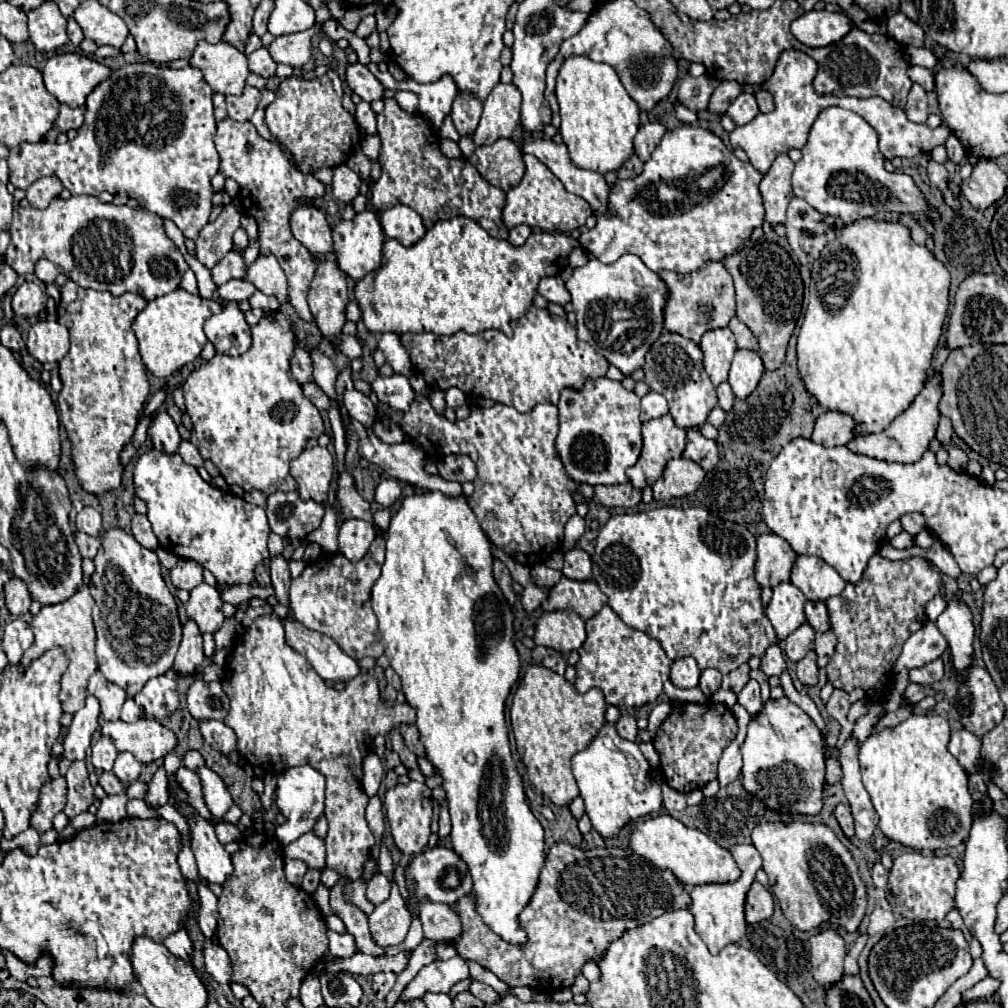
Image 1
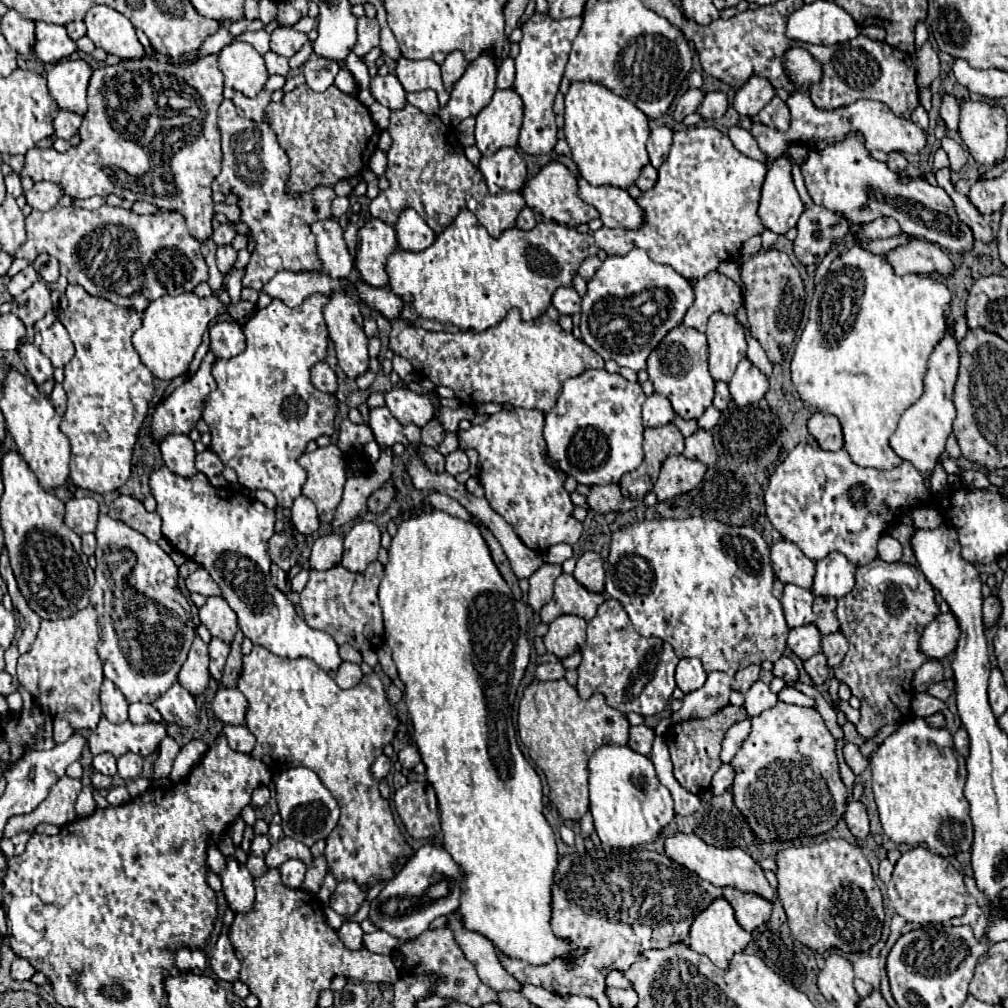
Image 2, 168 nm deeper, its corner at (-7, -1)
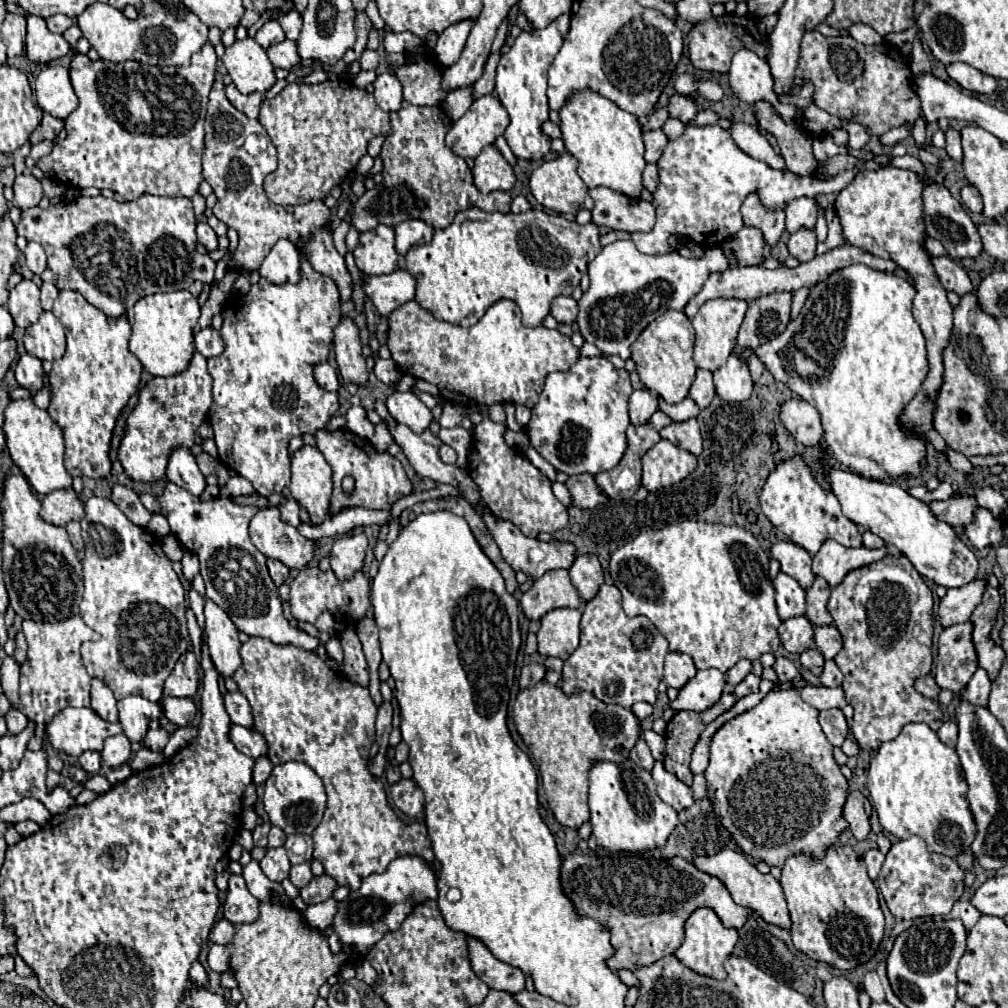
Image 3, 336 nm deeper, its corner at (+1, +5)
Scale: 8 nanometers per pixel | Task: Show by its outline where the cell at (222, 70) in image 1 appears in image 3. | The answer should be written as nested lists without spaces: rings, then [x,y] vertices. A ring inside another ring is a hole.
[[[250,37],[244,41],[234,41],[234,45],[226,47],[222,55],[222,63],[232,77],[236,89],[244,95],[254,91],[268,91],[274,83],[274,67],[266,57],[266,51]]]

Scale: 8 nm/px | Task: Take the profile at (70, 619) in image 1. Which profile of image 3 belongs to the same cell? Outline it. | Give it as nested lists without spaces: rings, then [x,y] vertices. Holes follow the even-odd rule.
[[[80,615],[58,623],[24,621],[22,631],[28,641],[26,661],[20,666],[20,711],[36,721],[36,725],[48,725],[60,709],[66,707],[90,707],[90,681],[86,673],[80,647],[84,641],[92,641],[96,633],[84,625]]]

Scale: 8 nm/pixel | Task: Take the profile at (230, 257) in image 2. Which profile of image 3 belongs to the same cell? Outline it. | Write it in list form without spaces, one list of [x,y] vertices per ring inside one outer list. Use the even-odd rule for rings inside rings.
[[[198,223],[196,233],[198,233],[198,241],[206,247],[206,251],[218,249],[218,237],[216,237],[216,233],[210,229],[208,223]]]

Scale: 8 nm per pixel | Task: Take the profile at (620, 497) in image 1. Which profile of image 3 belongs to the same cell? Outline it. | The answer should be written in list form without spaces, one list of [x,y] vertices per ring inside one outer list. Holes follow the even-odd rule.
[[[582,473],[580,477],[570,477],[566,481],[566,487],[572,493],[574,505],[580,507],[580,509],[592,509],[592,507],[608,501],[608,497],[596,485],[594,475],[590,475],[590,473]]]

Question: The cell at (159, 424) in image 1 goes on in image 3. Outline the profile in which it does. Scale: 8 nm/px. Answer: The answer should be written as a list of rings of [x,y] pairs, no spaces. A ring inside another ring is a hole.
[[[184,447],[172,449],[172,453],[168,457],[166,477],[172,483],[184,487],[186,491],[190,491],[194,495],[200,495],[204,491],[204,487],[206,487],[206,479],[200,473],[194,455],[190,453],[190,449],[184,449]]]

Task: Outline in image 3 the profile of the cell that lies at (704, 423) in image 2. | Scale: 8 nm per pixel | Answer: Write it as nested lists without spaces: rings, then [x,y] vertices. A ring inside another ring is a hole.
[[[686,397],[684,401],[680,401],[676,405],[668,405],[664,399],[658,399],[658,403],[660,403],[660,411],[664,411],[668,417],[672,417],[672,421],[688,421],[692,417],[698,417],[698,413],[700,413],[700,407],[690,397]]]

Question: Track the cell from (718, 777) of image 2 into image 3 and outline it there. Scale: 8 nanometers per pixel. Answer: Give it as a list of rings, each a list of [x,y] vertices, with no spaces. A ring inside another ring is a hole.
[[[696,775],[694,783],[692,783],[692,791],[696,799],[704,799],[708,795],[708,785],[706,785],[706,777],[704,775]]]

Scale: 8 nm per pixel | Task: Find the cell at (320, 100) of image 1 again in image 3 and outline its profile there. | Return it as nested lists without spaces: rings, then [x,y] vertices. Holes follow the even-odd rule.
[[[334,79],[324,83],[288,83],[274,99],[264,99],[258,121],[268,131],[274,147],[278,149],[278,169],[264,179],[266,195],[278,205],[300,205],[312,199],[324,199],[334,185],[346,181],[360,157],[366,155],[366,145],[374,135],[390,133],[388,113],[376,105],[372,93],[358,89],[352,81]]]

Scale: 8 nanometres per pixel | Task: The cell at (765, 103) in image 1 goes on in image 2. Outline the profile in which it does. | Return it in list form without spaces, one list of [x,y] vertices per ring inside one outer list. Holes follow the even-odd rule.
[[[774,97],[758,115],[752,117],[754,123],[762,123],[766,127],[774,127],[778,131],[788,131],[790,127],[790,111],[780,97]]]

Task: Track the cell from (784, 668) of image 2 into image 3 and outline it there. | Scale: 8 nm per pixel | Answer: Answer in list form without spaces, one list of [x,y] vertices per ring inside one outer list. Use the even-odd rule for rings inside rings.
[[[776,657],[776,663],[774,663],[774,671],[778,673],[778,681],[780,683],[788,683],[788,681],[794,681],[800,673],[796,669],[796,665],[786,659],[786,657]]]

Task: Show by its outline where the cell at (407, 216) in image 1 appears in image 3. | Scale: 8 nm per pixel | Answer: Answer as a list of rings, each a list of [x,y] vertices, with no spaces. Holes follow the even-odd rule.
[[[420,219],[402,221],[394,227],[394,231],[396,231],[396,251],[400,255],[406,255],[406,251],[412,245],[428,243],[432,239],[432,233],[434,233],[434,229],[428,223],[420,221]]]

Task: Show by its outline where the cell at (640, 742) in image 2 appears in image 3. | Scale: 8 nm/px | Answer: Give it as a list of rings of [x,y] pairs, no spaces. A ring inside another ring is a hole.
[[[642,735],[638,737],[634,749],[630,751],[630,759],[632,759],[636,765],[640,765],[640,767],[644,767],[644,769],[648,769],[648,771],[652,769],[654,757],[652,757],[652,753],[650,753],[650,749],[648,749],[648,745],[646,745],[646,741],[644,741]]]

